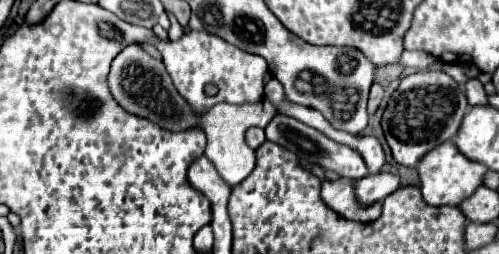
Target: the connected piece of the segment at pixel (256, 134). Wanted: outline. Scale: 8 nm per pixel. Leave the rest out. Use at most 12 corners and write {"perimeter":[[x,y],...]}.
{"perimeter":[[249,129],[247,145],[251,149],[265,143],[263,129]]}

